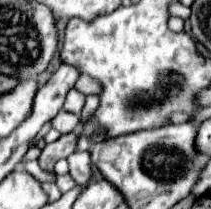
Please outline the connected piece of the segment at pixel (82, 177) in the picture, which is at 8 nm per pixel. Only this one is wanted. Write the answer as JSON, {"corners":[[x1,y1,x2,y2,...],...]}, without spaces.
{"corners":[[72,153,68,157,68,167,70,167,70,177,86,187,90,181,90,153]]}

